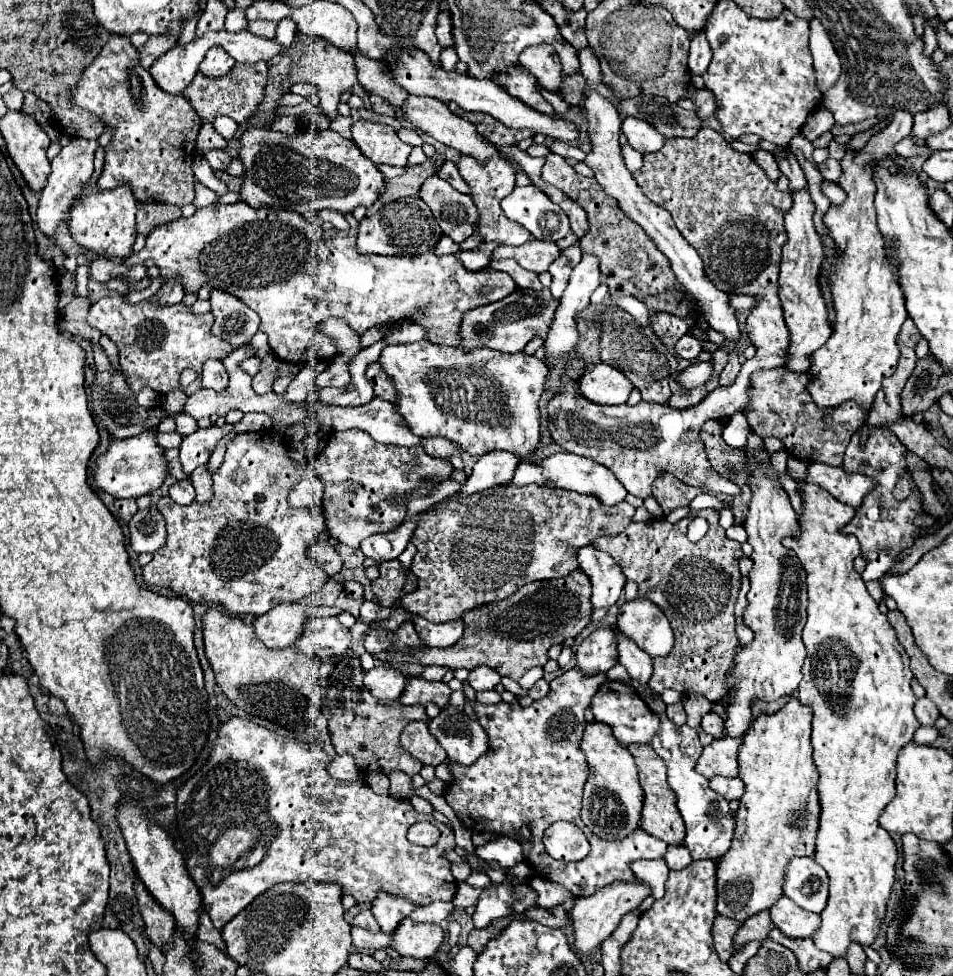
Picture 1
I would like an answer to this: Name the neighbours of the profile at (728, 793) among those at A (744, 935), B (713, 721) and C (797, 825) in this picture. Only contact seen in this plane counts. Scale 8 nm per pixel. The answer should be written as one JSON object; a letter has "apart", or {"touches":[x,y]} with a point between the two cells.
{"A":"apart","B":"apart","C":{"touches":[743,784]}}

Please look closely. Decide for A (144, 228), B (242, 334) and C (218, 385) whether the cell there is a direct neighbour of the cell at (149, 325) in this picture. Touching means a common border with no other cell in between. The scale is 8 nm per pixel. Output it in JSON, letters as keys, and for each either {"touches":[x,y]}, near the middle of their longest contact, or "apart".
{"A":"apart","B":{"touches":[217,335]},"C":{"touches":[202,367]}}

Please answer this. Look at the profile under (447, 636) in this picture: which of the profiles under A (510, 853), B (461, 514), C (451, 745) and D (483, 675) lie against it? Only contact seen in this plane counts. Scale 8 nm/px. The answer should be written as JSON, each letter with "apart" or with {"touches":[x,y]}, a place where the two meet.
{"A":"apart","B":{"touches":[434,622]},"C":"apart","D":"apart"}

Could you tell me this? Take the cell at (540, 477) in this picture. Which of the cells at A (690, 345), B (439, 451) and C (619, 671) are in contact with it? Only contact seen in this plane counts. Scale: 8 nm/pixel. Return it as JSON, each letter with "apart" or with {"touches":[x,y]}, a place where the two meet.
{"A":"apart","B":"apart","C":"apart"}

